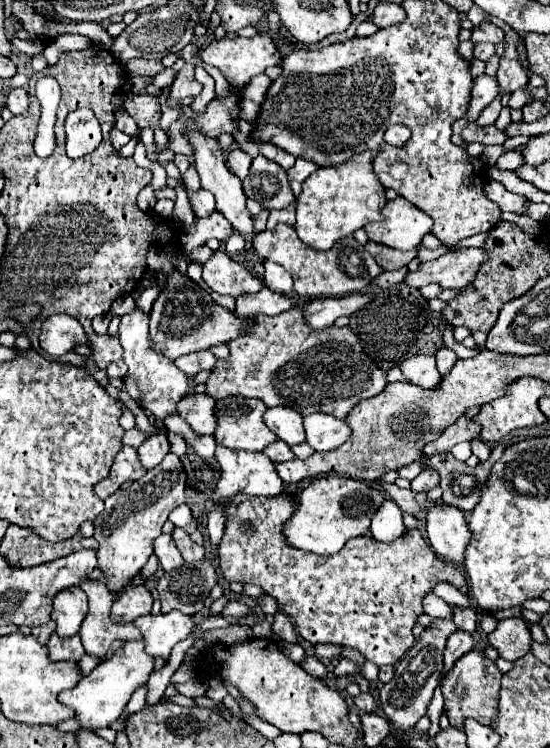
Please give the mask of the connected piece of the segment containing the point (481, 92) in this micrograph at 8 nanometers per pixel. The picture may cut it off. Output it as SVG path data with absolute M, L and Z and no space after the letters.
M480 75L474 79L474 89L470 93L470 109L466 111L466 121L478 119L478 115L496 99L498 81L490 75Z

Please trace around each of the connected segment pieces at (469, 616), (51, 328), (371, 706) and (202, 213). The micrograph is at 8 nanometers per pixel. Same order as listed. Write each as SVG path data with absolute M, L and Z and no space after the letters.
M452 607L452 609L454 609L452 621L456 623L456 627L462 629L462 631L468 631L468 633L474 633L474 629L476 629L476 611L474 609L458 609L458 607Z
M52 315L44 321L42 329L46 329L44 349L50 349L50 353L66 353L72 349L72 345L88 343L82 325L70 315Z
M360 693L358 697L354 697L354 705L364 711L364 713L374 713L376 711L376 699L372 697L372 693Z
M198 189L196 193L186 191L186 195L188 195L190 207L192 207L196 217L208 217L214 211L214 195L212 193L206 193L204 189Z

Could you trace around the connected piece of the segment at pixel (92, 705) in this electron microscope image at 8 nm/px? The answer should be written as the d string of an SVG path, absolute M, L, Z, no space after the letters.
M142 639L130 641L130 643L126 641L110 659L102 661L76 687L62 691L58 695L58 701L76 711L76 717L80 719L82 729L94 731L100 727L108 727L110 723L114 723L120 717L120 713L124 711L132 693L148 681L152 669L154 669L154 659L144 651L144 641Z

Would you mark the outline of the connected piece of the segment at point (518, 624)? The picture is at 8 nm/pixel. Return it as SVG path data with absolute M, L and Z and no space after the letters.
M504 619L498 627L488 635L490 647L498 651L498 655L506 661L516 661L530 651L532 635L528 623L520 619Z

